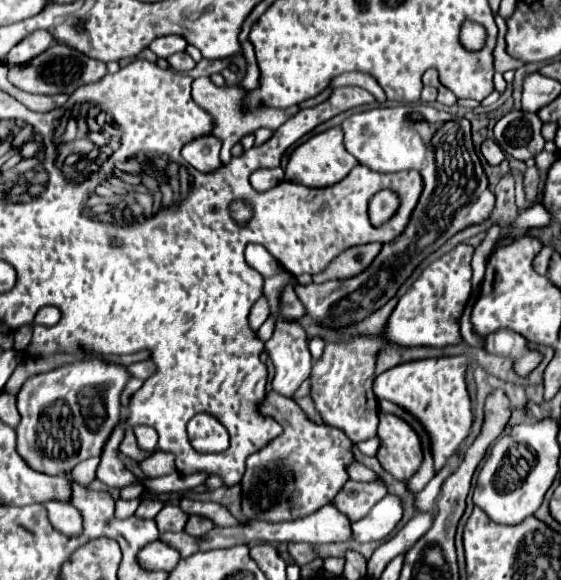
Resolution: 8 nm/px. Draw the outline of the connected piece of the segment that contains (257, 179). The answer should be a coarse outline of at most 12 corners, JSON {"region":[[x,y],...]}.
{"region":[[256,169],[250,183],[256,191],[268,191],[284,181],[284,169]]}

